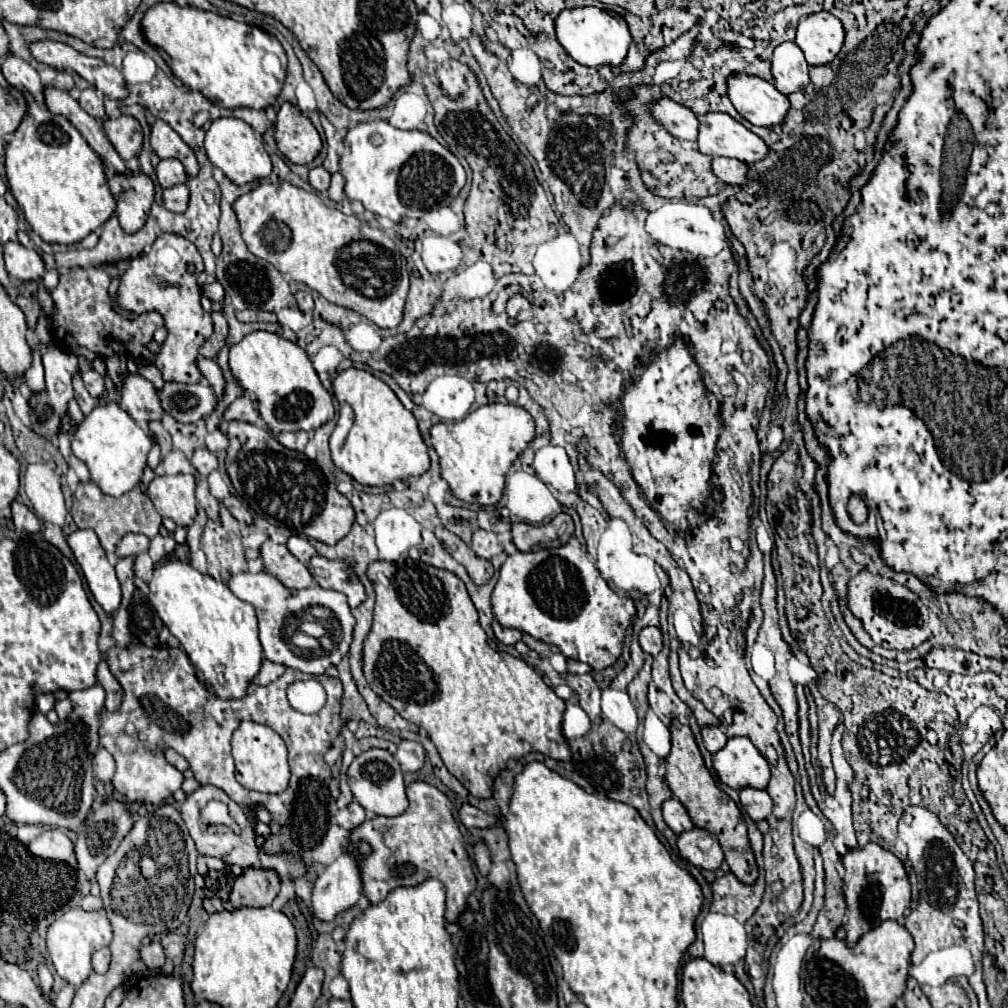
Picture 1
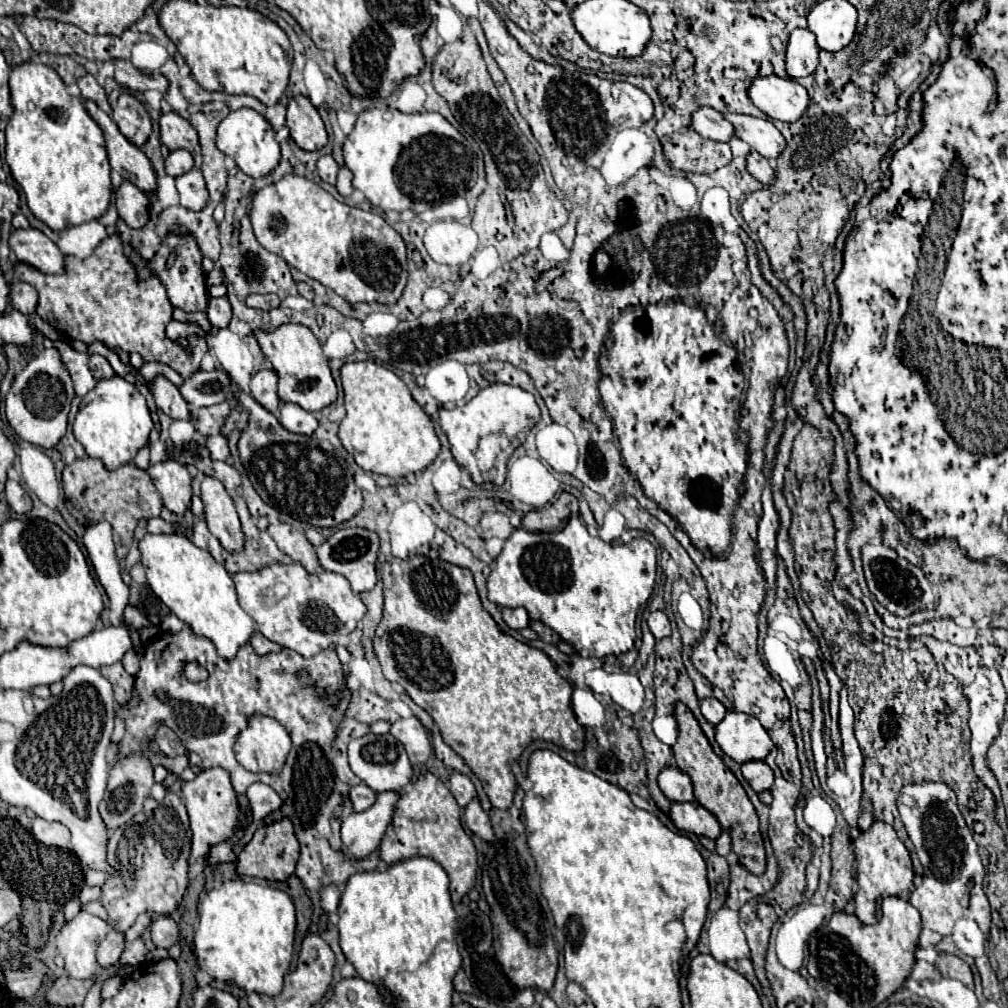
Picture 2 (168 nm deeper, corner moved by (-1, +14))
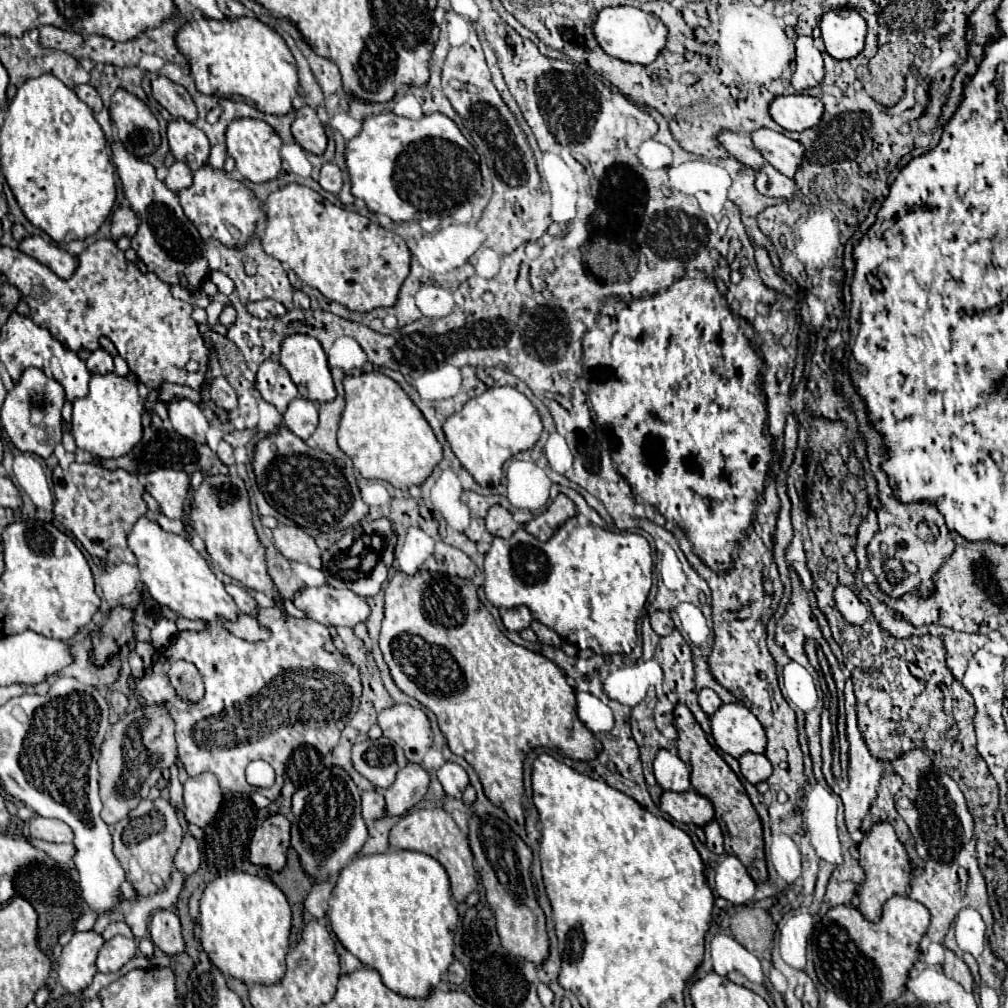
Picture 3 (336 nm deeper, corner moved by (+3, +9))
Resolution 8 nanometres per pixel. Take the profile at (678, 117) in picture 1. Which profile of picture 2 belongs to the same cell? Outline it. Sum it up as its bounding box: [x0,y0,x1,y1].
[691,107,733,141]

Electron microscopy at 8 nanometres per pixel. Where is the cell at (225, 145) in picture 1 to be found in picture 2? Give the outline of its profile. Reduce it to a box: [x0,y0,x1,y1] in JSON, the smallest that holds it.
[217,109,281,177]

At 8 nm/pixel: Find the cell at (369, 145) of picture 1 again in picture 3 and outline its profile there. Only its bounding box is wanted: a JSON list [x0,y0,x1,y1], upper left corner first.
[345,112,481,222]

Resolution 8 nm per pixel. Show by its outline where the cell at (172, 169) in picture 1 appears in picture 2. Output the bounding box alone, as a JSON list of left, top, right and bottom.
[165,149,193,177]

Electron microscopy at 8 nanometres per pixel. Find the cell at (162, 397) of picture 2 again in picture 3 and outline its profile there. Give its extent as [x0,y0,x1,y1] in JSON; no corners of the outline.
[167,400,209,444]

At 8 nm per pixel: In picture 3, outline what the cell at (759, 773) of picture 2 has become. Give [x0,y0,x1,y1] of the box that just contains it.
[739,754,771,784]

